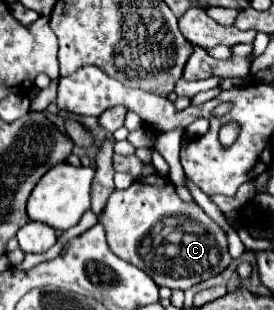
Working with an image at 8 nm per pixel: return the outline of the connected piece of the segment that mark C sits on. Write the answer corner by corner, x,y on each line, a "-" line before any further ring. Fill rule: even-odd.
158,174
138,178
126,190
114,190
98,222
106,230
110,250
144,270
158,286
186,290
218,276
232,262
226,232
198,204
182,202
174,184

